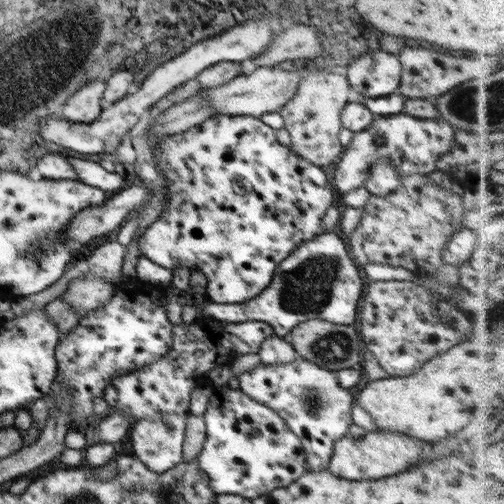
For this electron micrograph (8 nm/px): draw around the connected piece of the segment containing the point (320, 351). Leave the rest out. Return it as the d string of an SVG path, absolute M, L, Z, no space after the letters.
M324 319L307 320L295 326L289 332L288 338L300 357L320 364L322 368L332 369L333 371L344 368L356 368L356 370L363 368L360 357L365 346L359 333L356 332L354 324L334 324Z

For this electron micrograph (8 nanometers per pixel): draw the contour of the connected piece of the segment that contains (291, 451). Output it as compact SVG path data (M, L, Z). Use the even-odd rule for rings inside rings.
M229 386L212 388L213 397L203 414L206 440L197 461L202 477L214 494L244 495L249 499L292 484L306 470L306 453L285 420L268 405Z

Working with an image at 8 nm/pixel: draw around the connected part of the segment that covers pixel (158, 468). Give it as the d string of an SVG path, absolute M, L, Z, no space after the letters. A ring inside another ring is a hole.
M162 415L154 420L135 420L127 441L134 455L156 473L166 472L182 462L182 446L187 418Z

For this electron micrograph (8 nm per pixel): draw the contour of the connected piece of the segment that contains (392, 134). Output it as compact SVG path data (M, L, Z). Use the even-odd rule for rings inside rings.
M406 114L398 116L379 117L372 122L368 129L355 133L350 145L344 150L341 160L330 169L333 188L339 194L347 193L355 188L364 186L369 174L369 168L375 160L392 162L403 178L410 174L424 174L428 176L436 171L436 162L449 151L453 142L454 128L446 121L418 119ZM346 164L349 169L343 168Z

